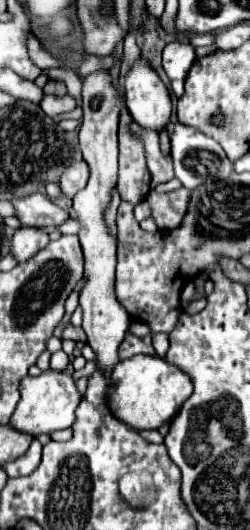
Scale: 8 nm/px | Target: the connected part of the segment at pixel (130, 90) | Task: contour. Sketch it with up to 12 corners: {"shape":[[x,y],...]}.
{"shape":[[145,56],[123,82],[131,118],[161,132],[171,98]]}

